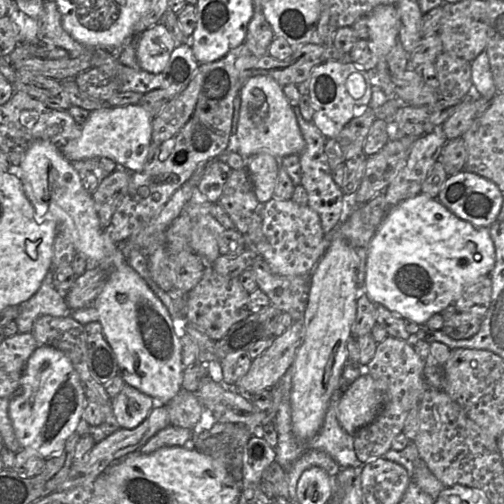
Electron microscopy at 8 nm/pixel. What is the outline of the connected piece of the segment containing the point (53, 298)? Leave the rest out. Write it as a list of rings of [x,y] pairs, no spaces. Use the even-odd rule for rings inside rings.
[[[52,262],[38,291],[26,302],[21,303],[15,322],[19,333],[32,332],[34,322],[41,316],[67,317],[72,314],[65,294],[59,293],[53,284],[56,266]]]

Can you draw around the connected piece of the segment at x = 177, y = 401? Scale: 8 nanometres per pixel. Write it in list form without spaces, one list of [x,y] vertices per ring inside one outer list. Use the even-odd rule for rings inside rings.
[[[181,389],[166,405],[171,425],[194,429],[202,409],[202,404],[195,393]]]

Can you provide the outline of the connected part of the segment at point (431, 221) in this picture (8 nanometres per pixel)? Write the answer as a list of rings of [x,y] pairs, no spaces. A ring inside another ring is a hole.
[[[419,193],[389,209],[372,237],[367,250],[364,292],[376,305],[383,305],[394,314],[423,326],[431,316],[436,313],[441,313],[447,306],[454,304],[466,287],[474,283],[481,276],[490,275],[494,268],[495,261],[495,246],[489,227],[477,227],[466,220],[460,219],[448,210],[437,198],[434,199],[426,194]]]

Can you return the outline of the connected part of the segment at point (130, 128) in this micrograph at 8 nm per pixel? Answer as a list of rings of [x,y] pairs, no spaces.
[[[139,104],[122,107],[104,106],[89,114],[86,122],[81,126],[81,134],[78,138],[67,142],[62,146],[61,152],[71,162],[77,162],[92,158],[109,158],[118,168],[127,171],[139,172],[144,168],[152,139],[153,118]]]

